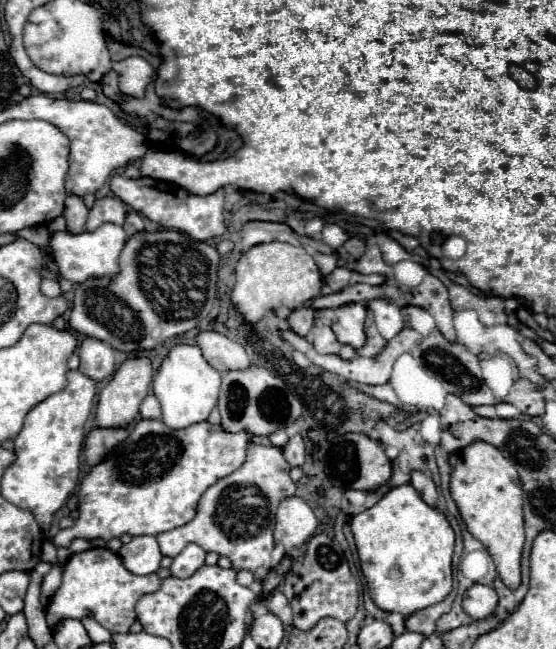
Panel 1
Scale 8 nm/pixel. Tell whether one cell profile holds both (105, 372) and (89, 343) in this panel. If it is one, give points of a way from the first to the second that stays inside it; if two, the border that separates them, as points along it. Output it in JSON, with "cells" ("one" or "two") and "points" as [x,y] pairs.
{"cells":"one","points":[[107,362]]}

